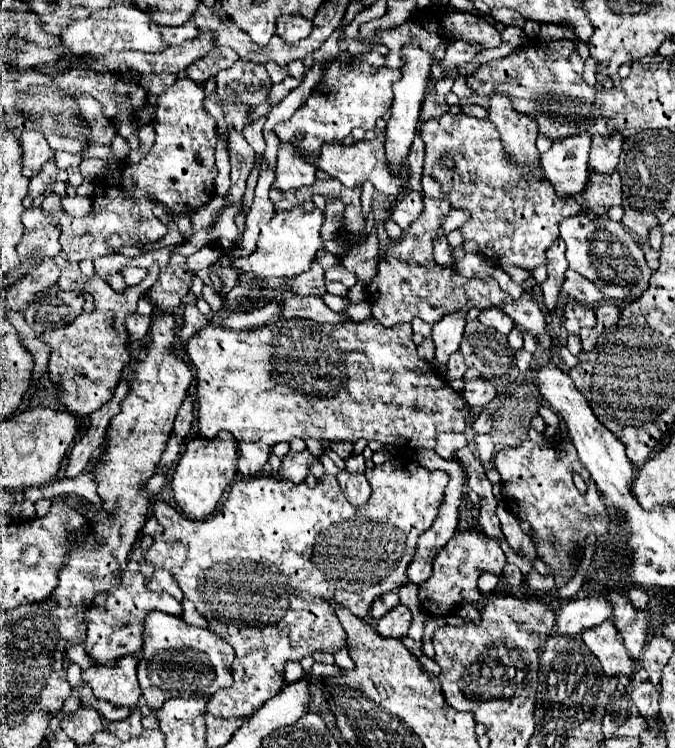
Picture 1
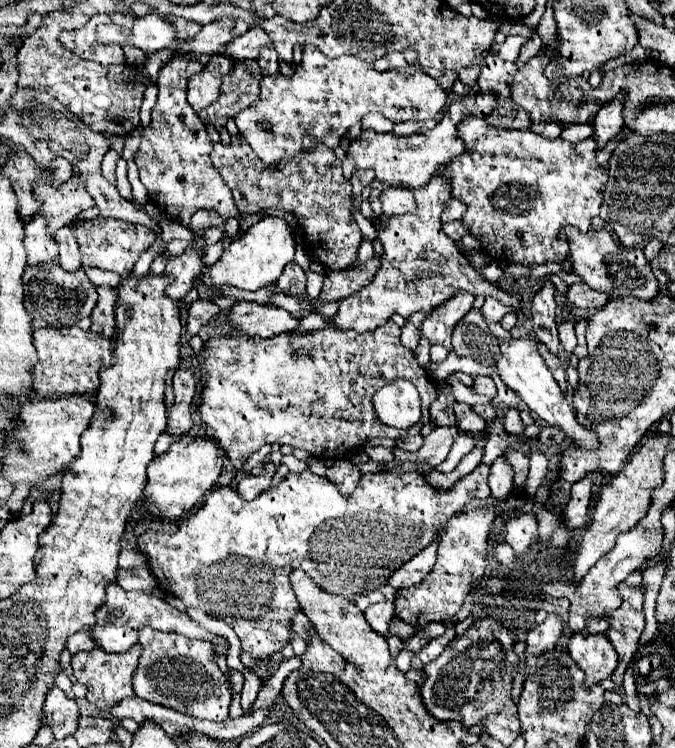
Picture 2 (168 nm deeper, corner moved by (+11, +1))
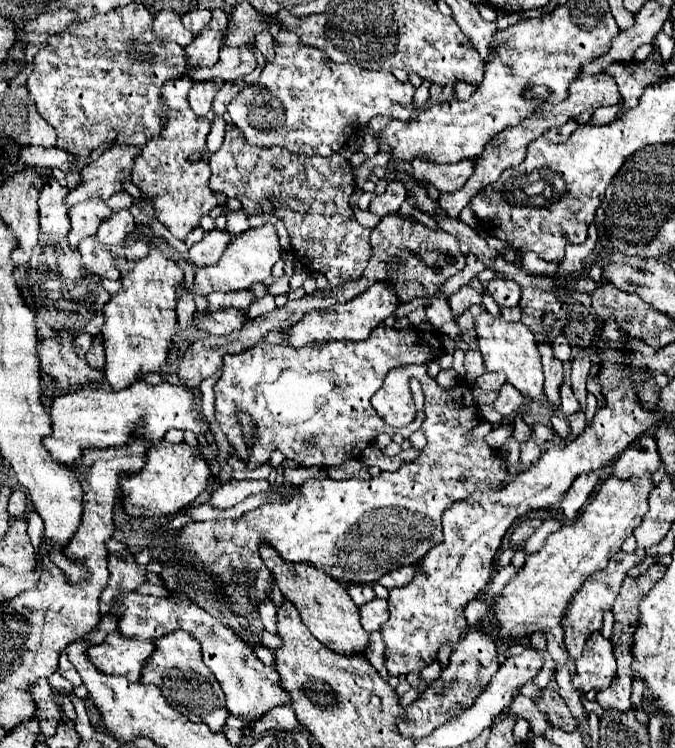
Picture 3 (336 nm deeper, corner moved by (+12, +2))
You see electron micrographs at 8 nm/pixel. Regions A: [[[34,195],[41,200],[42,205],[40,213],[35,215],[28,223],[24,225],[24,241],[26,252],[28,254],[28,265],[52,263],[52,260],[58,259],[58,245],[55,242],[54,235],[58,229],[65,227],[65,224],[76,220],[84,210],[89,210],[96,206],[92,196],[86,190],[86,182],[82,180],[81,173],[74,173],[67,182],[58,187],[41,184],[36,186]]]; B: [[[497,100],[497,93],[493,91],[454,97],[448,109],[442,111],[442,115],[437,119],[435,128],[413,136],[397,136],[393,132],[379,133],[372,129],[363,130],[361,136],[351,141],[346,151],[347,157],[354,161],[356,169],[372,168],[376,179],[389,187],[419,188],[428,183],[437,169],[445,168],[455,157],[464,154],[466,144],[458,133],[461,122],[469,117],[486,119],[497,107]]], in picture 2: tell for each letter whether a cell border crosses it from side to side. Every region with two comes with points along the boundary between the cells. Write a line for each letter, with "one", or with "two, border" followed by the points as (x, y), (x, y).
A: two, border (39, 214), (45, 219), (45, 229), (53, 235)
B: one

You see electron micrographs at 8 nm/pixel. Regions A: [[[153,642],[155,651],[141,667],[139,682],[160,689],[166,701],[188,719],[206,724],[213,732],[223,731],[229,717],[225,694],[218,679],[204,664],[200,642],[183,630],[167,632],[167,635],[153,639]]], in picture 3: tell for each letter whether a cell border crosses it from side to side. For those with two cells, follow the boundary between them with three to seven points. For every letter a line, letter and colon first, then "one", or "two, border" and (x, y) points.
A: one

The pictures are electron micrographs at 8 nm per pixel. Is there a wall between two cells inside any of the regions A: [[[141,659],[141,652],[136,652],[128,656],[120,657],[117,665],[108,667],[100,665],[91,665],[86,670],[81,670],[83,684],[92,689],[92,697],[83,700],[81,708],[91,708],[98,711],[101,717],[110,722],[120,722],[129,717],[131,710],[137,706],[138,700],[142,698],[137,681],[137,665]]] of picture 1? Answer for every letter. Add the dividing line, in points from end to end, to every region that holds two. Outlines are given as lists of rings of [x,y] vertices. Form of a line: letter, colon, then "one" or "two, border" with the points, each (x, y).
A: two, border (92, 697), (106, 700), (115, 706), (127, 707), (130, 710)

